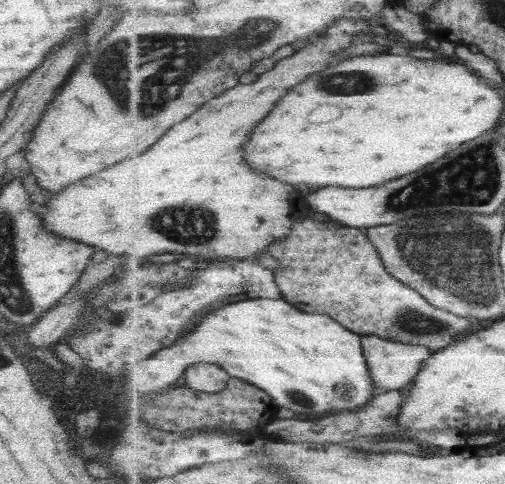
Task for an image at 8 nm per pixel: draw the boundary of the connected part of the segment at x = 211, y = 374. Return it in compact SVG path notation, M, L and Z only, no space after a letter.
M200 362L187 368L184 375L186 386L202 392L222 392L231 386L231 374L216 363Z

